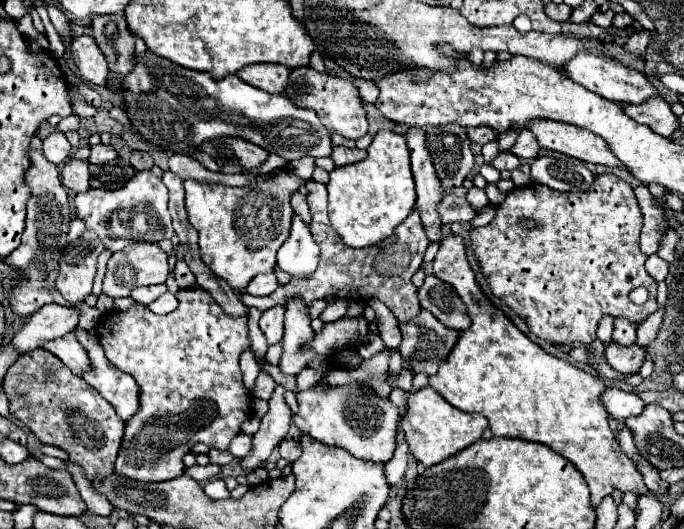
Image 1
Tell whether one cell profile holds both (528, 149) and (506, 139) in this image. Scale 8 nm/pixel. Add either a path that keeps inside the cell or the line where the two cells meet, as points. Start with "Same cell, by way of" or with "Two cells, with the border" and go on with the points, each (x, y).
Two cells, with the border (510, 151), (512, 145), (515, 144), (515, 142), (517, 141), (517, 136), (519, 136), (519, 132), (521, 132), (521, 129)

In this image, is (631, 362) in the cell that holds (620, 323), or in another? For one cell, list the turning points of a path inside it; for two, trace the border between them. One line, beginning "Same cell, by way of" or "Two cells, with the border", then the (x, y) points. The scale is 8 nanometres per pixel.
Two cells, with the border (612, 341), (619, 341), (619, 344), (624, 345), (631, 345), (636, 343)

